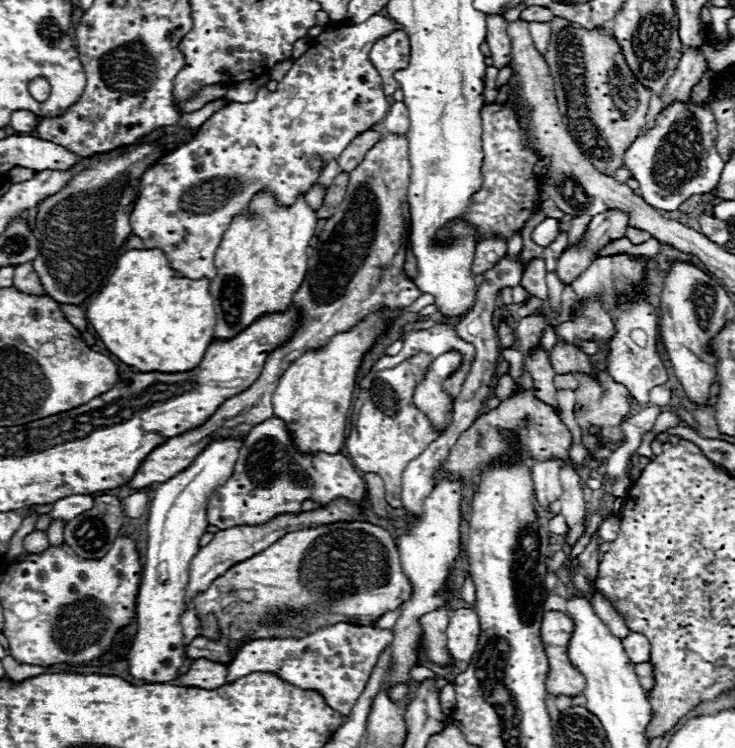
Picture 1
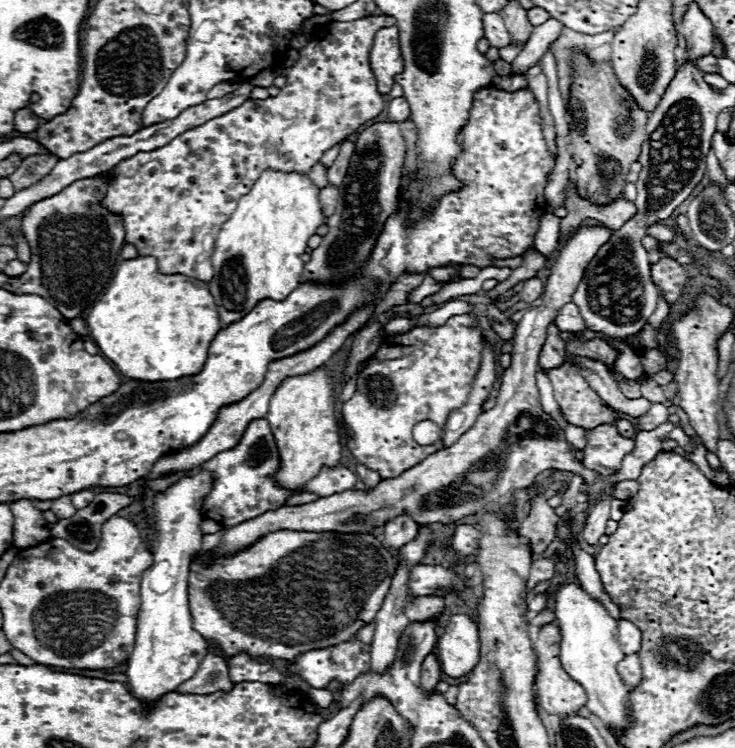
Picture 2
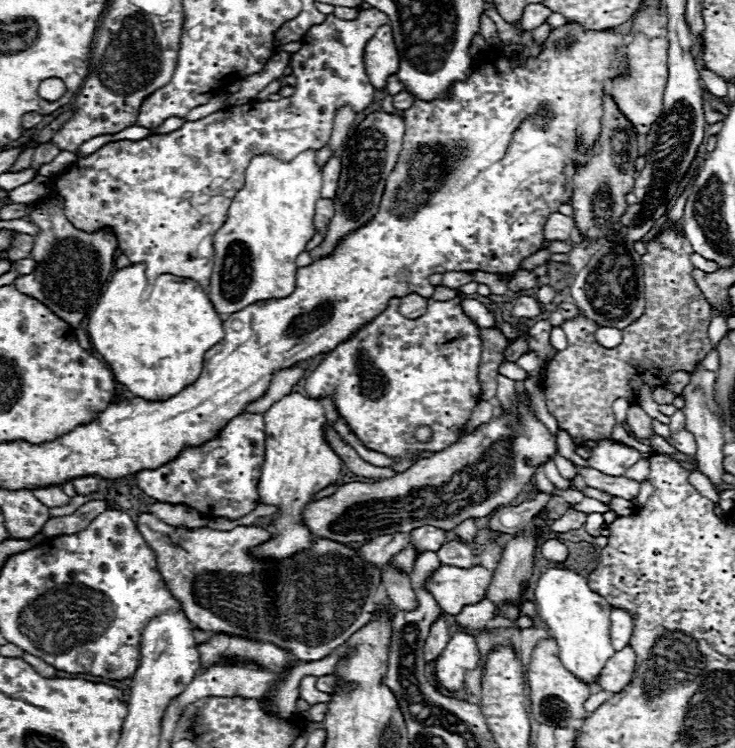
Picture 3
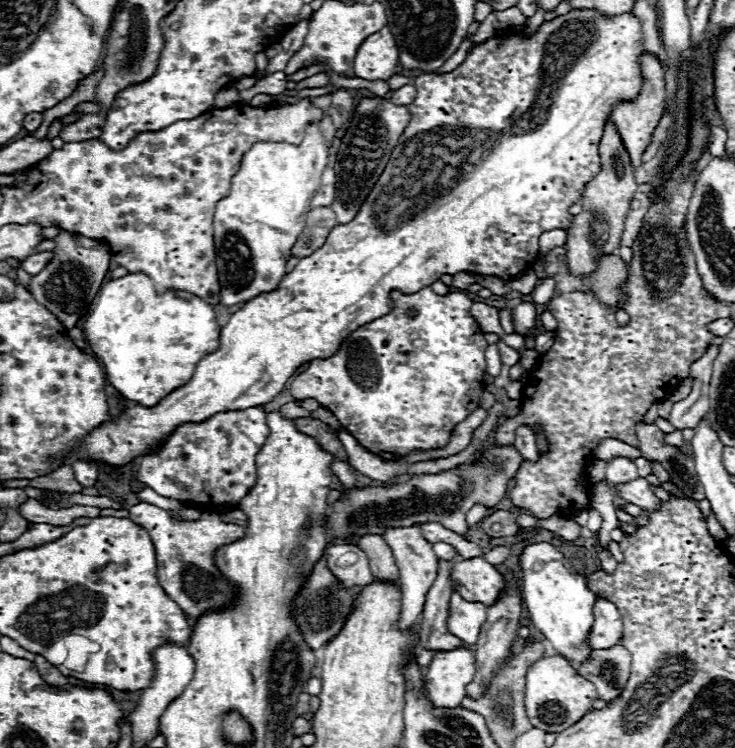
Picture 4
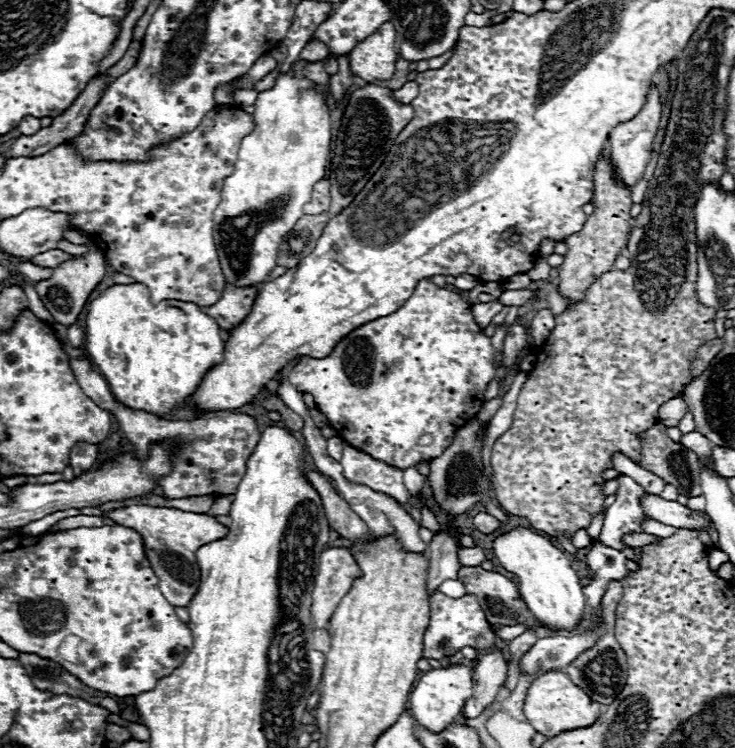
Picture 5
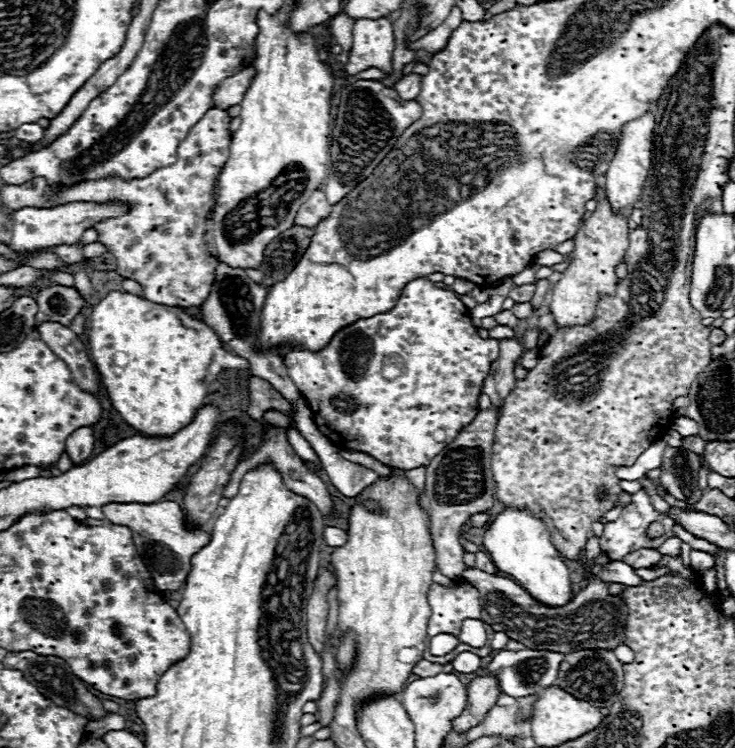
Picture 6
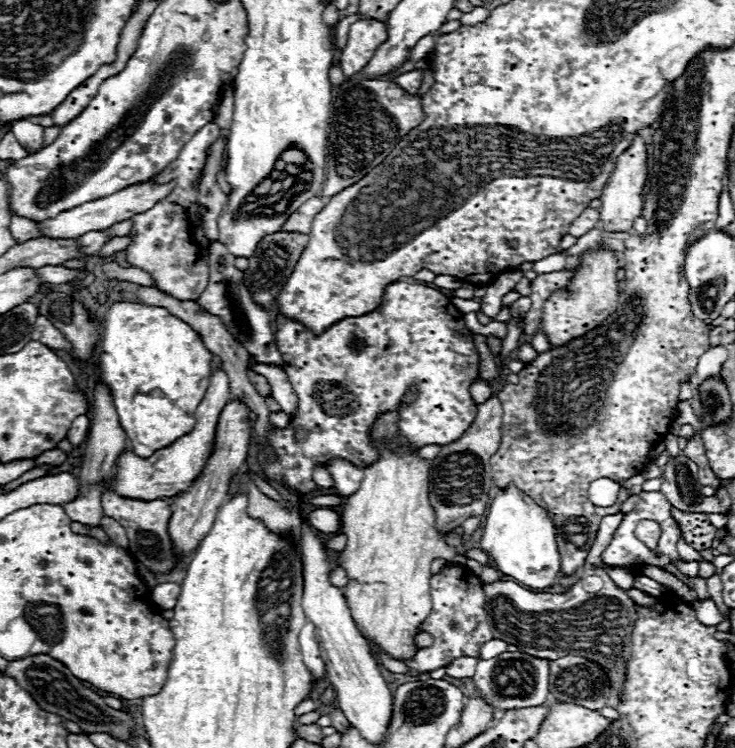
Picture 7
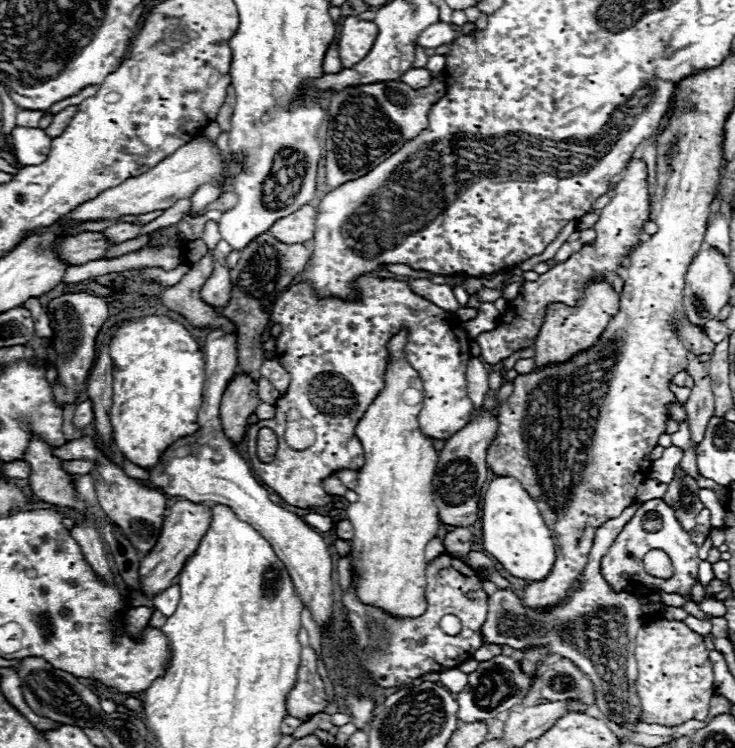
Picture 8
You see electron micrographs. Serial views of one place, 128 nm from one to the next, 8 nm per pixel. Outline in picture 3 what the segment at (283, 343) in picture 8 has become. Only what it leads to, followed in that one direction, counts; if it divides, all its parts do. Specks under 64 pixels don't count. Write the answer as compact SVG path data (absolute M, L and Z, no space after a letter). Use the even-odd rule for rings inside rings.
M462 296L446 302L434 302L428 298L426 314L410 320L398 312L400 298L392 298L382 314L378 314L366 328L358 330L354 338L332 350L306 380L306 394L310 398L328 396L330 392L334 392L338 414L348 422L352 432L366 448L382 452L388 458L400 458L398 466L394 466L396 472L410 468L418 458L418 452L438 452L456 442L458 426L462 426L470 418L478 404L478 364L482 354L482 340L478 326L460 308L462 300ZM420 424L432 428L430 442L416 442L414 430Z

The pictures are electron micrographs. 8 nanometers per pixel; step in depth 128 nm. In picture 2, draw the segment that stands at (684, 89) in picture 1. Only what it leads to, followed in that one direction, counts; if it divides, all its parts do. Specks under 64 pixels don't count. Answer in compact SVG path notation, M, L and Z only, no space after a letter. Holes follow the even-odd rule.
M690 4L684 16L684 38L686 38L686 50L682 52L678 62L696 62L706 54L712 54L714 28L712 22L698 8L698 4Z

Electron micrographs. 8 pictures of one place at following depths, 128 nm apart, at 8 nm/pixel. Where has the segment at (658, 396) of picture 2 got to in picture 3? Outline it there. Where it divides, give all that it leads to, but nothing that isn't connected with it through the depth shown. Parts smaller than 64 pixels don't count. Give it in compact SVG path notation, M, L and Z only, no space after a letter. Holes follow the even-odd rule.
M642 386L642 408L646 410L646 414L648 414L650 418L656 418L656 420L660 420L662 424L669 425L670 418L658 412L658 404L654 402L652 392L654 392L654 388L650 388L650 386Z

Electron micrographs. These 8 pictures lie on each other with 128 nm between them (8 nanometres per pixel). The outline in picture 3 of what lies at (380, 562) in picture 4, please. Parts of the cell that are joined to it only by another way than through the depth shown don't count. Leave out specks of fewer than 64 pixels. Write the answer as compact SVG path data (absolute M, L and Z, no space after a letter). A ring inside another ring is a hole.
M392 568L382 572L382 586L386 586L386 592L388 592L390 600L398 610L414 610L414 608L418 608L416 594L414 594L406 574L400 574L400 572L392 570Z

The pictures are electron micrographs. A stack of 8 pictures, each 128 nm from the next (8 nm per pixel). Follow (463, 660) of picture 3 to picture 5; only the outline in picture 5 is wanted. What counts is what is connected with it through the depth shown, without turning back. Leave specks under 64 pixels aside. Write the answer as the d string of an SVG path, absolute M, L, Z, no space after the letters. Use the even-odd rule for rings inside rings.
M464 664L448 666L448 668L432 668L428 670L414 690L408 696L408 708L414 712L416 720L426 726L430 732L442 732L448 724L452 724L460 712L466 700L472 694L472 670Z

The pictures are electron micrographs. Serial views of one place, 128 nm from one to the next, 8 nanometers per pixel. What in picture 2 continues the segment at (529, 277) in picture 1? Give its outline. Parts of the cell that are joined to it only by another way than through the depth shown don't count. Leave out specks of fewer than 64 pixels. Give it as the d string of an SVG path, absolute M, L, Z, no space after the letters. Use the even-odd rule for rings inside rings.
M532 276L532 278L528 278L528 280L524 282L524 290L520 292L520 298L522 298L522 302L530 304L530 302L534 302L536 298L540 298L542 292L544 292L544 282L542 282L538 276Z

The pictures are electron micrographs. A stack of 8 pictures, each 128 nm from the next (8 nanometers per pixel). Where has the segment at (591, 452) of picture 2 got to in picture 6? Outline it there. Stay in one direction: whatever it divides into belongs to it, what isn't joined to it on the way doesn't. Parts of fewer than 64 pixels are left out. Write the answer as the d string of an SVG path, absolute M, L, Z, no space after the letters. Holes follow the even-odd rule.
M638 490L632 494L632 502L628 506L622 508L622 514L618 520L614 522L606 522L604 524L604 534L600 536L600 546L602 550L608 554L610 560L622 560L626 554L638 550L638 548L658 548L666 538L672 538L672 526L674 526L674 520L656 512L652 502L650 502L650 496L644 492L644 490ZM652 522L660 522L664 526L664 534L660 538L648 538L646 536L646 530Z

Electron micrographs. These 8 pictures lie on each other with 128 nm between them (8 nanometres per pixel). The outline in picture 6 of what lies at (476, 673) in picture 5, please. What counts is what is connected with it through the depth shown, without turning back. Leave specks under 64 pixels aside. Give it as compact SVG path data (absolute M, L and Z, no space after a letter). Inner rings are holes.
M490 674L476 676L468 686L468 704L466 710L462 712L462 718L454 720L454 732L464 732L478 726L478 722L482 722L490 706L496 704L498 696L500 696L500 686L496 676Z

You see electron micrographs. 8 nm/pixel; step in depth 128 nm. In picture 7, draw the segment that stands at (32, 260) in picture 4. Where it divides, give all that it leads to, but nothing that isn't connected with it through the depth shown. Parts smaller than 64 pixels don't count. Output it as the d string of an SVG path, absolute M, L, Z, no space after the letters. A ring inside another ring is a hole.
M92 230L92 232L86 232L84 236L78 238L78 244L82 246L82 252L86 252L88 256L96 254L102 244L106 244L110 238L106 238L106 234L102 230Z

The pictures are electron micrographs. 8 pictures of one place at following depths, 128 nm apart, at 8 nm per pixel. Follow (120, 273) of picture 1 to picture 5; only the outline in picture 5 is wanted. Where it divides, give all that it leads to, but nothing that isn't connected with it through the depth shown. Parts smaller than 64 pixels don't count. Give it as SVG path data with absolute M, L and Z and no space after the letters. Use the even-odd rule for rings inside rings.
M114 284L108 286L88 308L86 314L86 338L84 348L88 350L98 372L106 378L114 398L134 410L154 412L158 416L170 414L178 408L184 398L194 394L202 376L218 362L222 362L224 340L220 338L218 324L214 318L204 314L194 302L162 300L160 304L150 302L150 292L144 284Z

